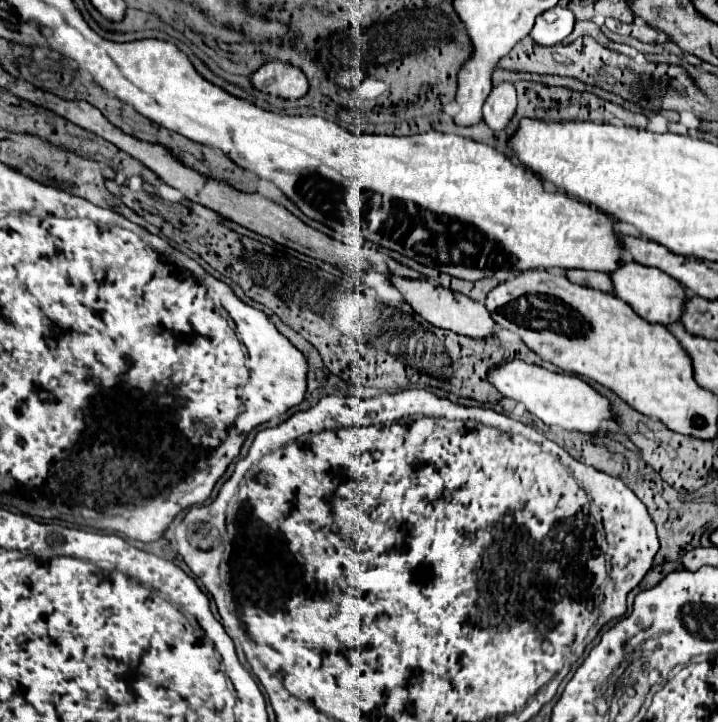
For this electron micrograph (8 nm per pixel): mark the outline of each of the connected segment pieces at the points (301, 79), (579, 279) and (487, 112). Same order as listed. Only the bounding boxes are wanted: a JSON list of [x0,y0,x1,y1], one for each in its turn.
[[251,60,309,98],[565,270,613,292],[483,82,515,130]]

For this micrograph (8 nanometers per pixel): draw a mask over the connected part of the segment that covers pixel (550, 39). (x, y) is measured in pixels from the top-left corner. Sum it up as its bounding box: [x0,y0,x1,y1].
[529,6,575,46]

